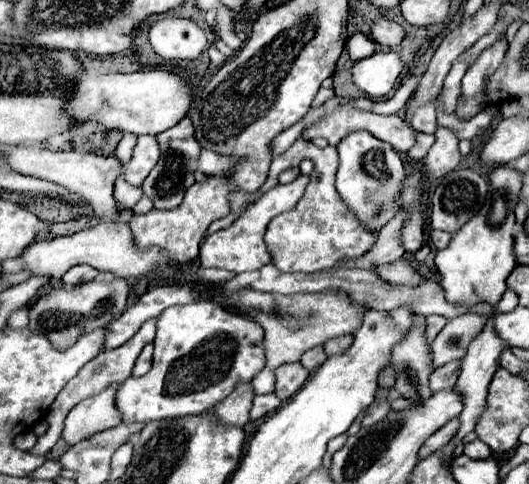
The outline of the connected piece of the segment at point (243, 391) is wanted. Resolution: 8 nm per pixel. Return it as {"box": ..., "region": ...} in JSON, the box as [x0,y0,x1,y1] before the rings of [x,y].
{"box":[214,383,254,427],"region":[[[238,383],[238,387],[222,403],[218,403],[214,411],[222,423],[244,427],[250,419],[248,411],[252,407],[252,399],[254,399],[252,383]]]}

